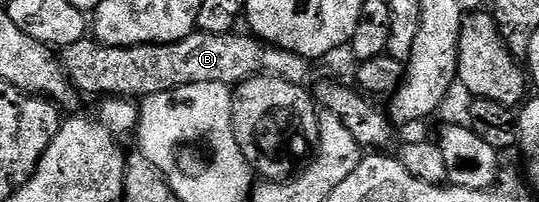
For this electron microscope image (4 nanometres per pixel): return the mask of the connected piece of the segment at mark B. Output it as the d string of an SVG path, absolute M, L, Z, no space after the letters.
M195 30L171 44L137 44L127 48L99 44L95 39L87 38L61 49L60 59L70 83L81 93L86 95L87 92L90 96L98 96L97 98L145 98L196 82L220 82L237 86L253 76L279 76L288 82L303 86L311 83L311 61L307 57L277 48L275 44L267 44L265 40L260 40L253 34L241 36L240 32L235 30L224 34L212 34Z

